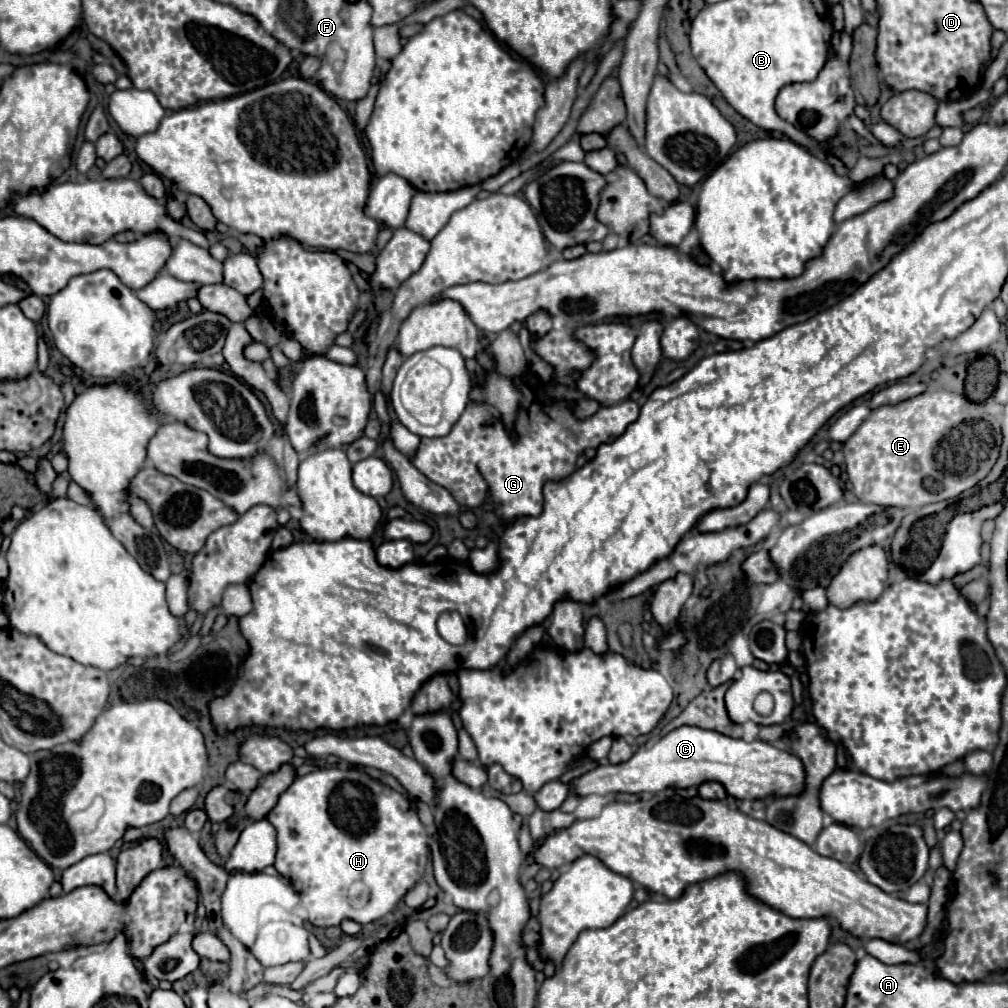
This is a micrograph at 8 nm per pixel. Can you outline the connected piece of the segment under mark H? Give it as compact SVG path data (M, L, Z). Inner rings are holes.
M314 769L296 777L278 797L278 803L266 819L276 827L278 851L274 867L292 883L300 897L300 907L314 927L340 925L344 919L352 919L360 925L378 921L416 885L428 863L428 837L416 815L416 805L356 769Z

